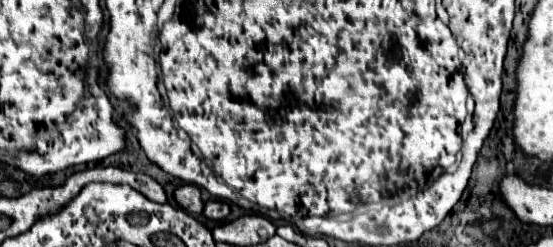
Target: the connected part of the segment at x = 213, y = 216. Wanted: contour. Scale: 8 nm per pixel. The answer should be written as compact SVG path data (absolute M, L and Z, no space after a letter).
M208 200L202 214L208 220L216 220L218 222L218 220L224 220L230 214L230 206L226 202L220 202L220 200Z

